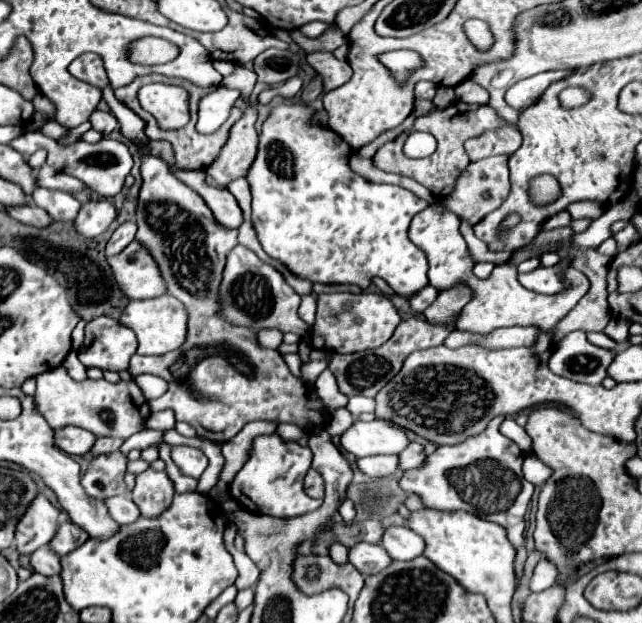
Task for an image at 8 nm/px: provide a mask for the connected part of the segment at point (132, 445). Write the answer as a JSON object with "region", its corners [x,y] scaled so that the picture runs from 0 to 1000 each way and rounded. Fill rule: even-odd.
{"region":[[[226,689],[226,692],[217,692],[217,695],[204,698],[204,701],[188,714],[188,724],[192,724],[192,727],[198,727],[198,724],[204,724],[204,721],[223,724],[223,721],[229,721],[232,714],[251,714],[251,711],[254,711],[254,695],[251,695],[251,692],[232,692],[232,689]]]}

